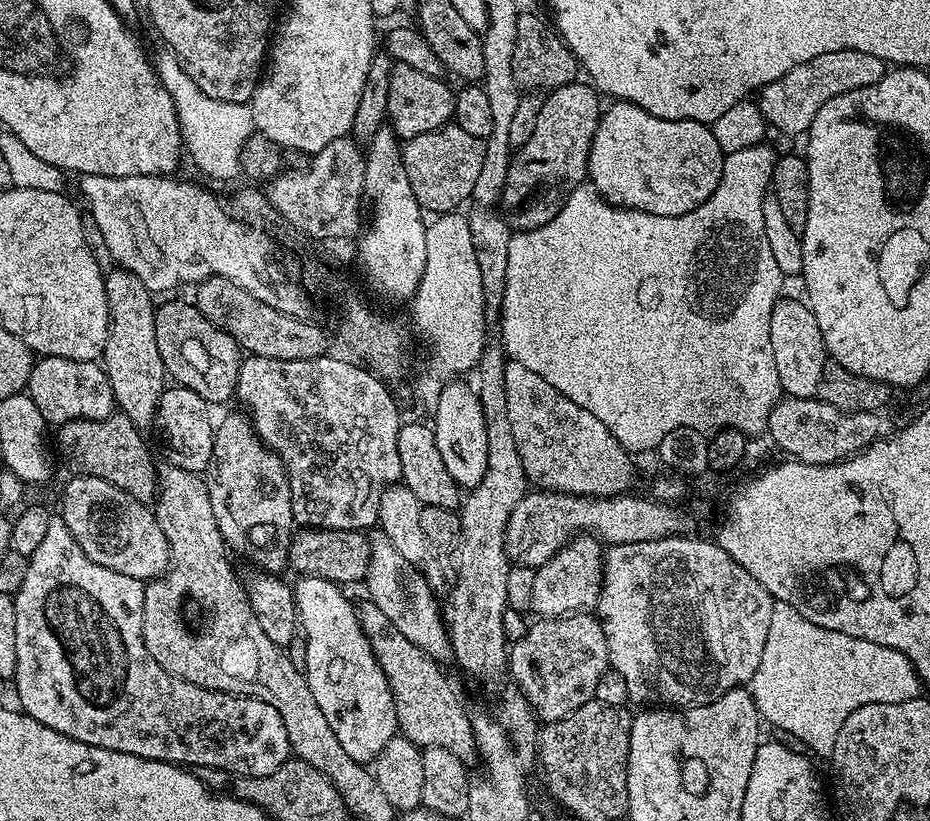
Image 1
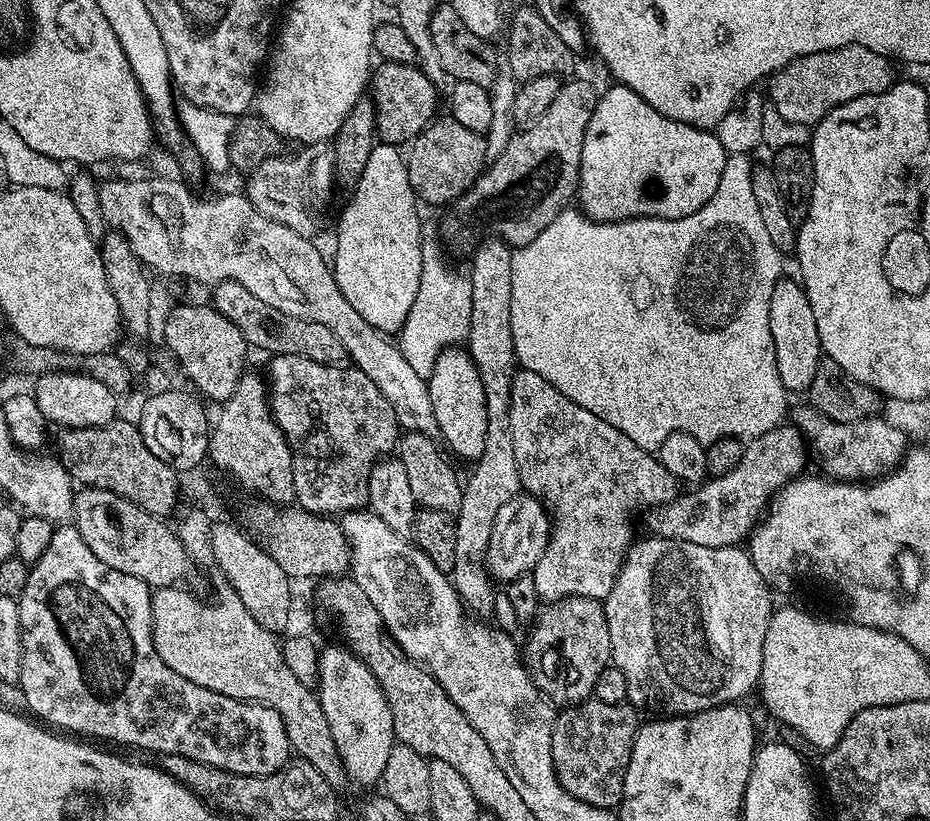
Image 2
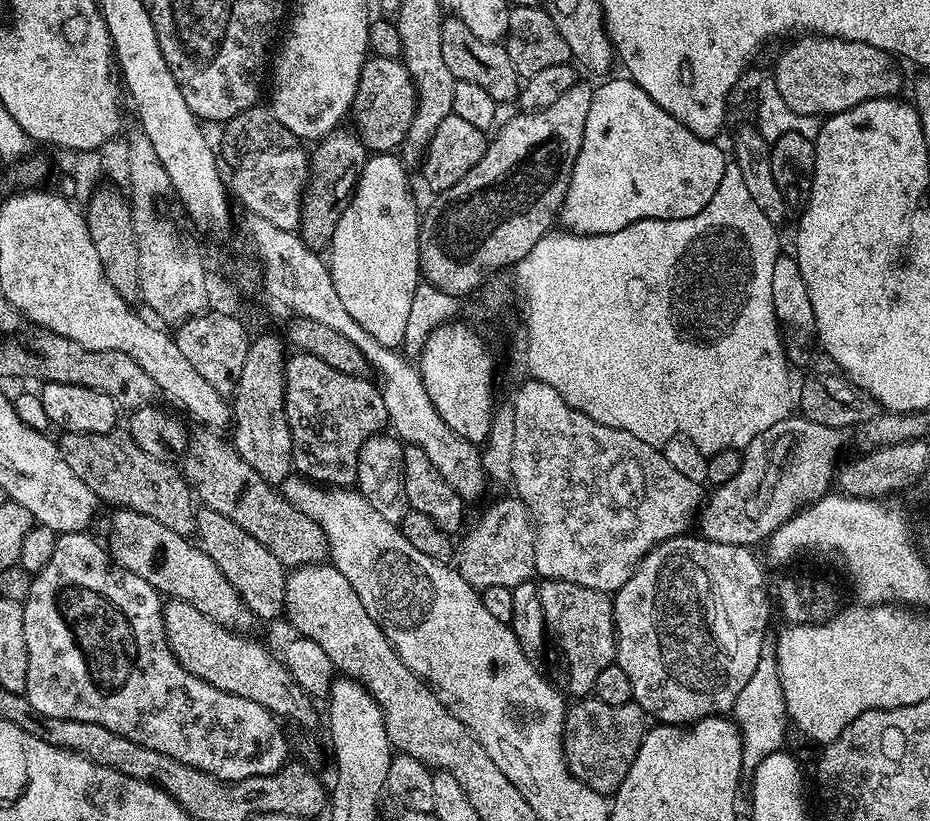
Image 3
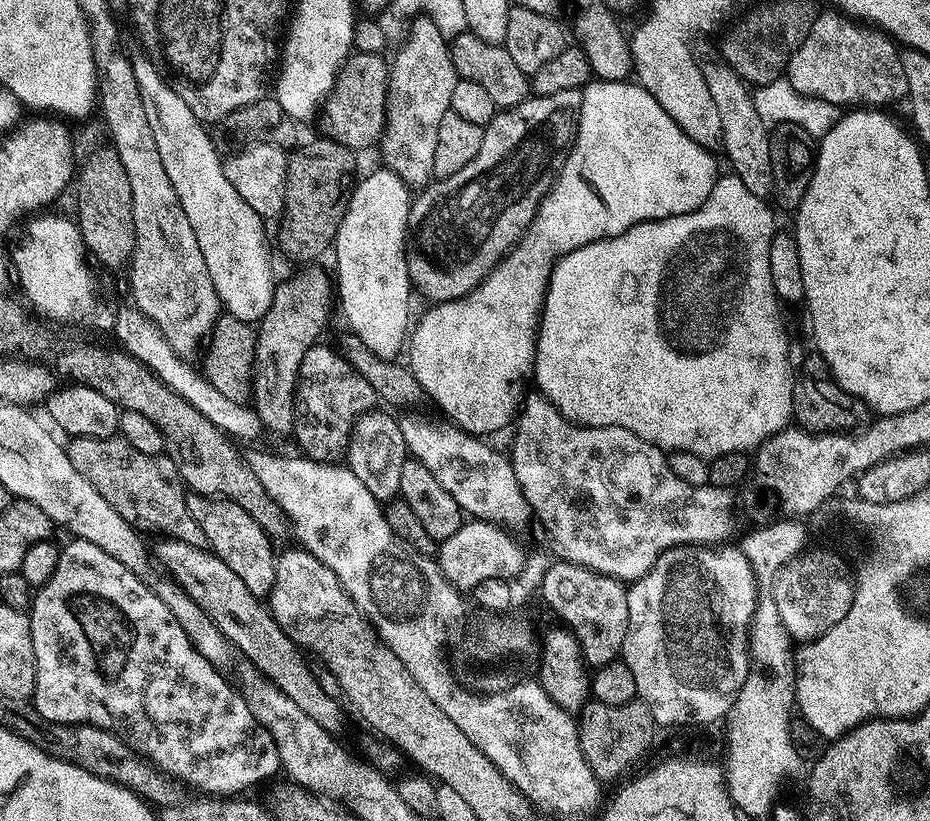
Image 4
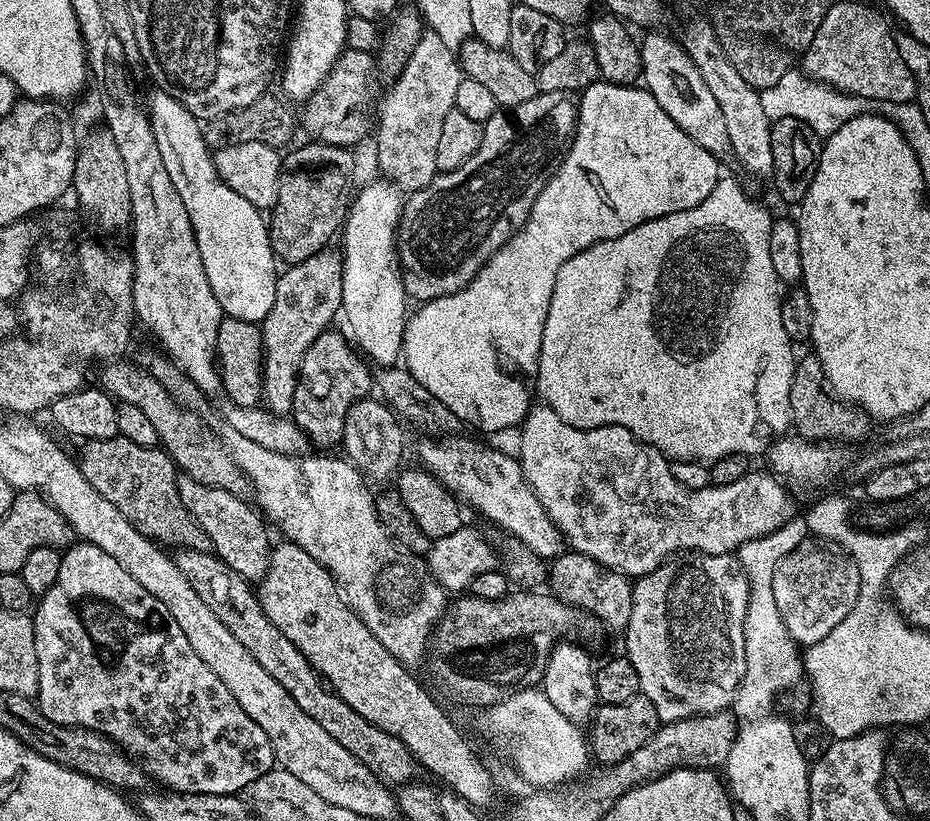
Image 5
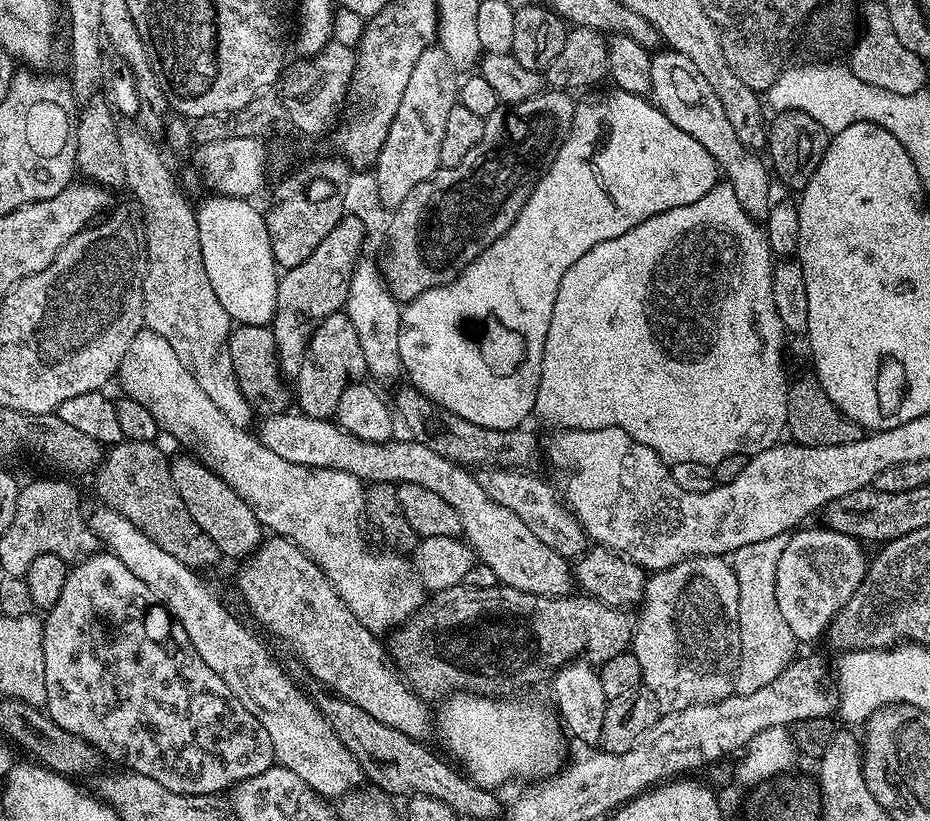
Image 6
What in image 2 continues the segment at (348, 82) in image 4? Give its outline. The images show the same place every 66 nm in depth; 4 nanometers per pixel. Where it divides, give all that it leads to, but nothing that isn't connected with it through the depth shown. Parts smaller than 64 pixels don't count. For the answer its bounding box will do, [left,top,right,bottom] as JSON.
[370,63,437,146]

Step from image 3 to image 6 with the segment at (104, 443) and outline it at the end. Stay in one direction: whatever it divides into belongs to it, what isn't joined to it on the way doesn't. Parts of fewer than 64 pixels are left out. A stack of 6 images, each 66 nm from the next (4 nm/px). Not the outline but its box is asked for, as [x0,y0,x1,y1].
[94,439,222,570]

